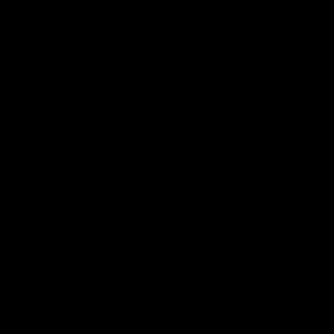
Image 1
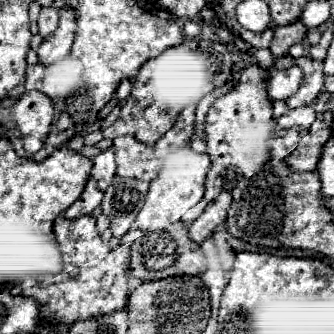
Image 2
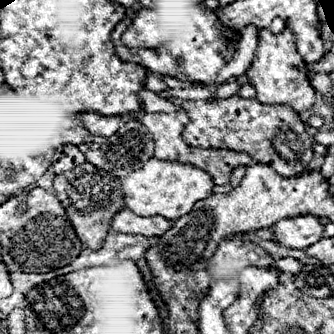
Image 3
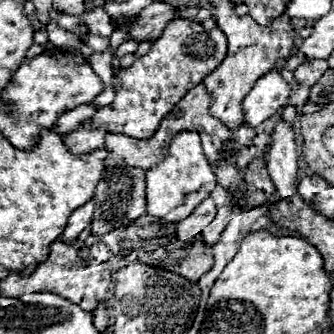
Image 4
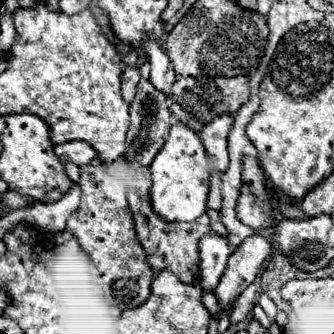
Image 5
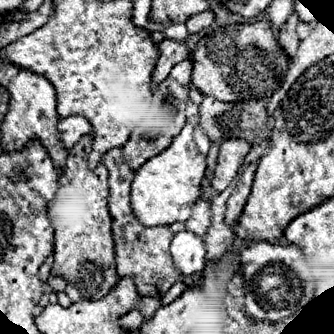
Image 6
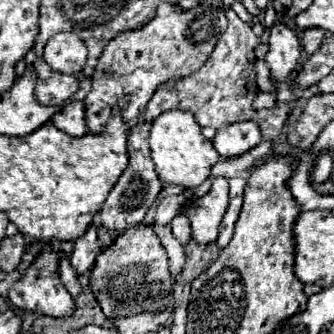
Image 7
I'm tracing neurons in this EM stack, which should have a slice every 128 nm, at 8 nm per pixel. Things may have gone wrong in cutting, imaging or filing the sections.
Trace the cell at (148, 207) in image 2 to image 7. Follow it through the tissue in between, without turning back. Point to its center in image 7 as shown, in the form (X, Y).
(181, 152)

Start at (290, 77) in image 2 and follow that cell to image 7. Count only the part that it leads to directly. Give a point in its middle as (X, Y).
(242, 137)

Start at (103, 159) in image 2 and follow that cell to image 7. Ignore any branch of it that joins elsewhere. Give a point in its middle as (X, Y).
(71, 120)

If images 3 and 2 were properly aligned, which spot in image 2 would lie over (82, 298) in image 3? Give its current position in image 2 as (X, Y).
(246, 301)

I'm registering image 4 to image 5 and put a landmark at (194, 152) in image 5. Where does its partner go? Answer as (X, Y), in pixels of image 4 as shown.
(184, 200)

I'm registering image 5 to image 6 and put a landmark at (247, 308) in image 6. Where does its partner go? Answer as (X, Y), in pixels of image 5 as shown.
(281, 279)

